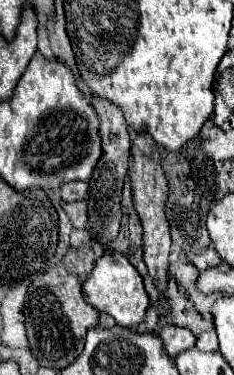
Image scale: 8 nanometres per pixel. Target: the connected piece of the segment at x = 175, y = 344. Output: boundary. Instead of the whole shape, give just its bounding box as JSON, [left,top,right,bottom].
[160,325,196,359]

